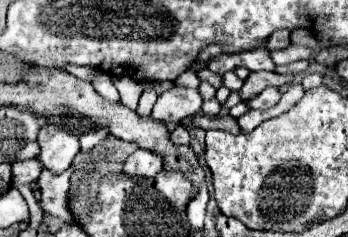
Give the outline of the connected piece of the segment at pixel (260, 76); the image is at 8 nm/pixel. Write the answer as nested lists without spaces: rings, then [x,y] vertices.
[[[250,72],[250,76],[246,78],[242,90],[240,90],[240,98],[242,102],[252,100],[254,96],[258,96],[266,86],[284,86],[288,80],[284,74],[276,74],[276,72]]]

